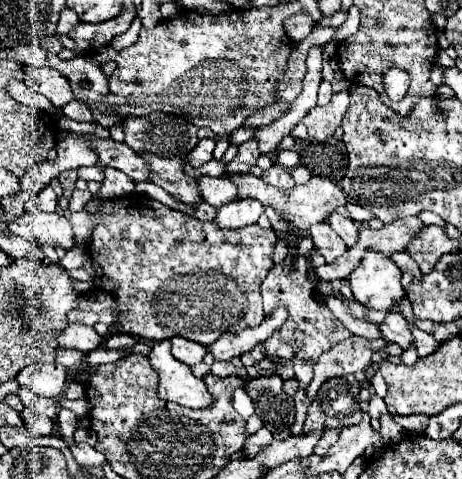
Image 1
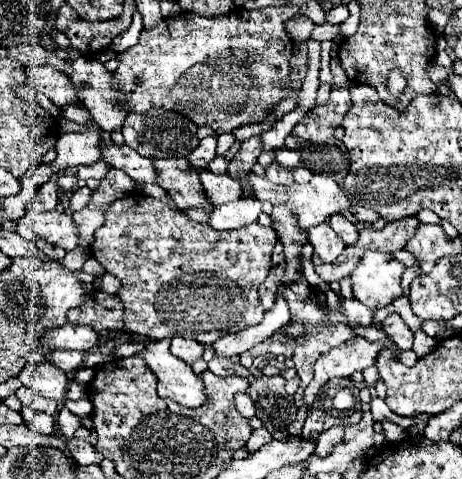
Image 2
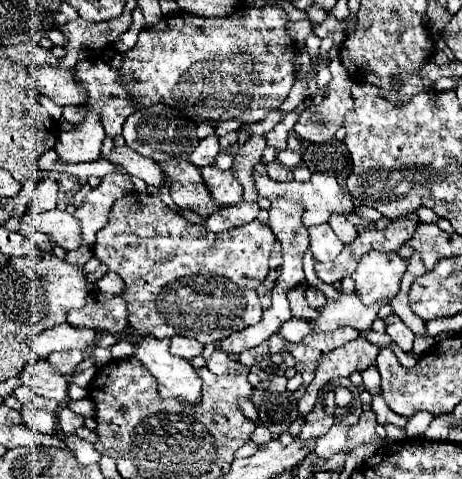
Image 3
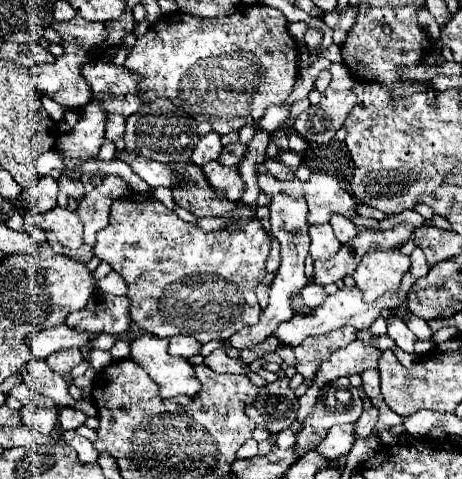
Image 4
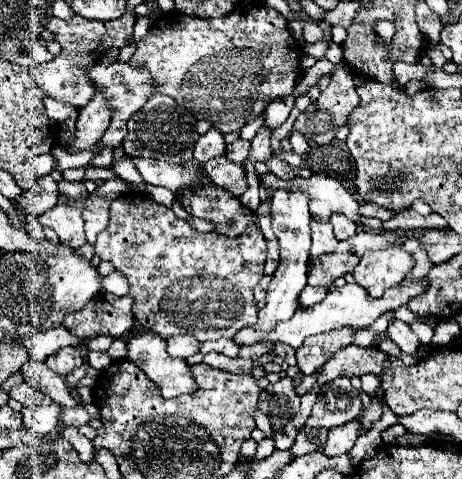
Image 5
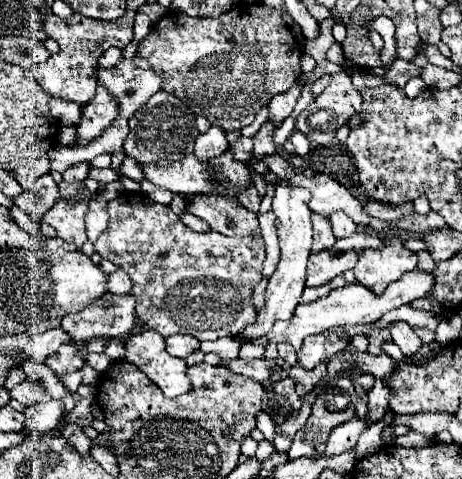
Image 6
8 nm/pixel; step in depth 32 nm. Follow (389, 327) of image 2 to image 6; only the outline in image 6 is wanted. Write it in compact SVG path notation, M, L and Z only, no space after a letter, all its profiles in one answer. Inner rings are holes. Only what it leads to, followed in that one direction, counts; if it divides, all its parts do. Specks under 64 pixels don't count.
M392 322L388 326L388 330L390 330L390 336L392 336L392 342L398 344L398 348L406 356L412 356L412 354L416 354L422 348L420 338L416 336L416 332L412 330L410 324L406 324L406 322Z

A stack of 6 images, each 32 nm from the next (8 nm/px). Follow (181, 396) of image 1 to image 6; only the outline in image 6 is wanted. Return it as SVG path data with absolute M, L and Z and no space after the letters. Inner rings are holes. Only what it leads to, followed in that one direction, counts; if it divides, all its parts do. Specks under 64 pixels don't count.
M140 332L126 340L126 360L136 364L166 398L176 398L192 390L186 362L166 352L164 338L156 332Z

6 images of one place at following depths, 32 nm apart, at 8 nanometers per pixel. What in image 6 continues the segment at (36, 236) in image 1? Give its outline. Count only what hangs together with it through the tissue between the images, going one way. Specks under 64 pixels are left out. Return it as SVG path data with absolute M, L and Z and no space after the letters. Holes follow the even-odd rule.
M60 182L60 200L42 216L42 222L58 232L58 238L80 248L86 242L84 214L92 192L84 182Z

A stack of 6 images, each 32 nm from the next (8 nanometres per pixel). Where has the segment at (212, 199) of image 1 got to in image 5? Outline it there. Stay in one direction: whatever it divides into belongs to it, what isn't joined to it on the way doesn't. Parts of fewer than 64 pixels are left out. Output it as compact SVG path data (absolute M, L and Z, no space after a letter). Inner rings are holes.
M224 156L216 160L208 160L208 164L204 164L204 172L212 184L216 184L218 188L224 188L232 198L240 198L242 192L246 190L242 164L226 162Z

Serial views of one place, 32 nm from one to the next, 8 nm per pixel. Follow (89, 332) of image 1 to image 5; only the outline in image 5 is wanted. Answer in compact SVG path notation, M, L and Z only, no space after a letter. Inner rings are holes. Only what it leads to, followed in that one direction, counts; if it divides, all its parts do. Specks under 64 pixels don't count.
M56 326L56 328L50 328L46 332L24 336L20 342L30 350L32 358L46 360L50 354L58 352L60 348L64 348L64 346L80 346L84 340L74 336L64 326Z

